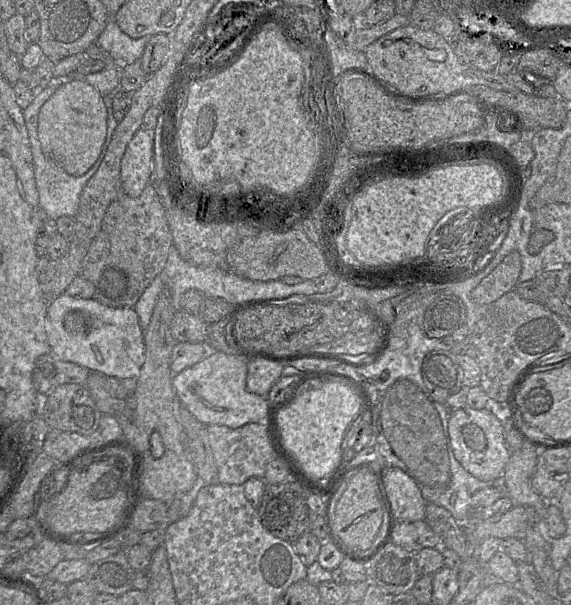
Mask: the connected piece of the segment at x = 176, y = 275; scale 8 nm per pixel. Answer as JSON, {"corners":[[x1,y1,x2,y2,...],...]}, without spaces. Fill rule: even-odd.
{"corners":[[172,246,169,250,164,269,155,277,134,306,134,310,138,315,140,326,143,331,149,326,153,309,163,285,165,288,168,288,171,293,175,312,181,310,180,297,188,290,197,290,201,292,204,297,218,297,229,303,255,298,267,301,282,298,301,299,306,297,305,295,317,293,317,286,315,285,314,279,304,279,301,283,294,285,288,285,280,279,269,281,250,280,229,271,227,268,208,268,192,265,183,260,178,250]]}

